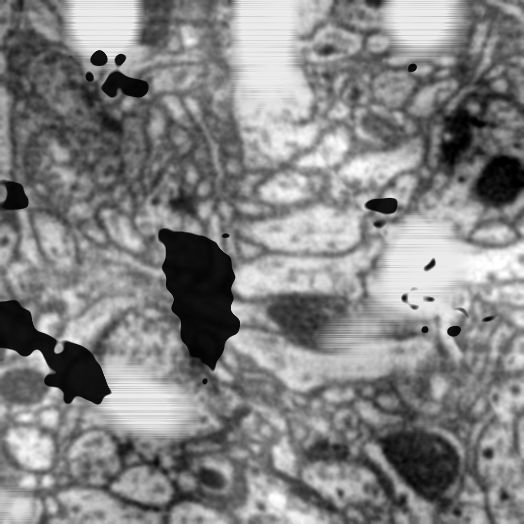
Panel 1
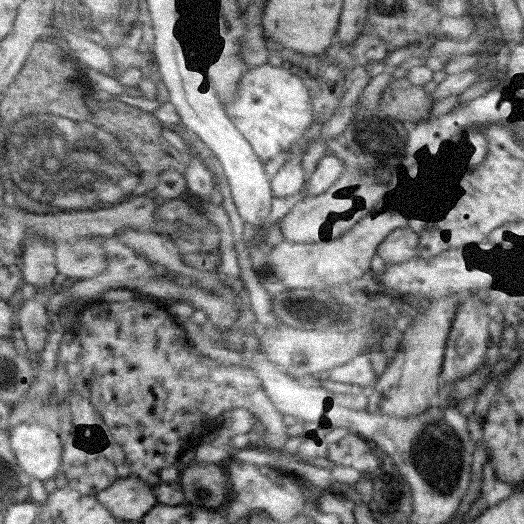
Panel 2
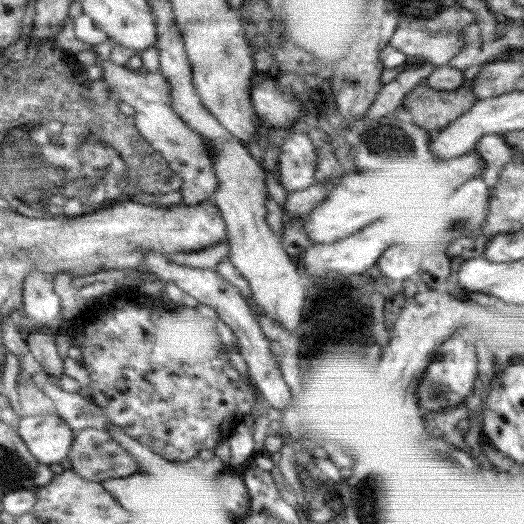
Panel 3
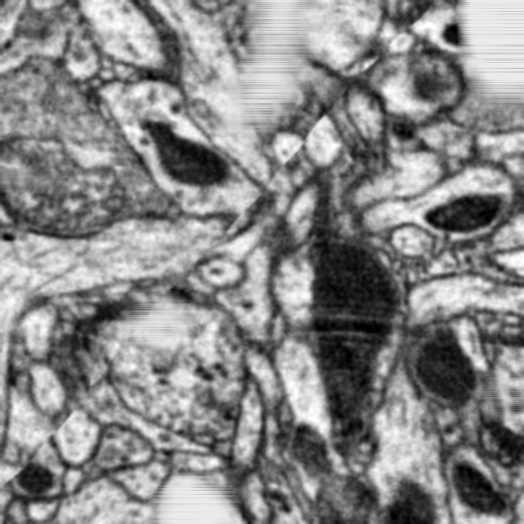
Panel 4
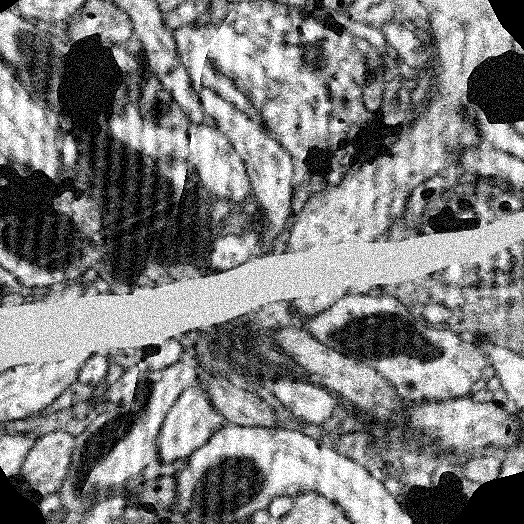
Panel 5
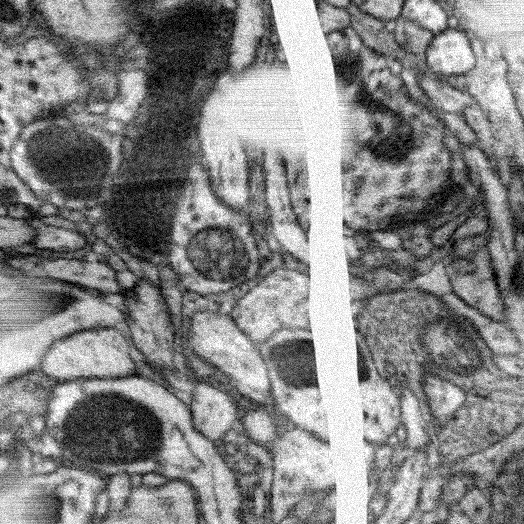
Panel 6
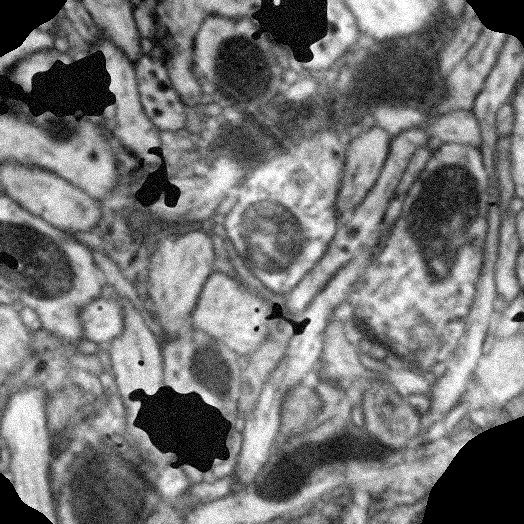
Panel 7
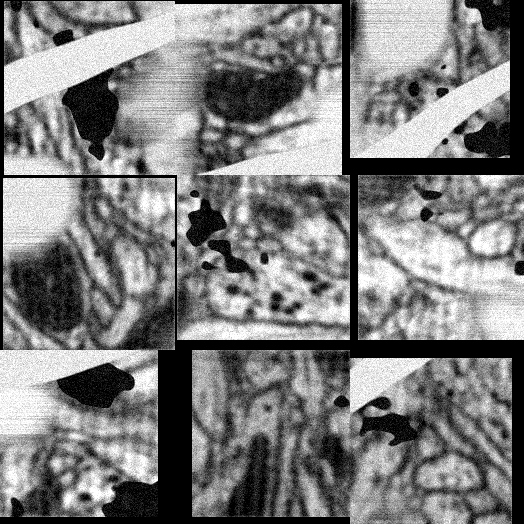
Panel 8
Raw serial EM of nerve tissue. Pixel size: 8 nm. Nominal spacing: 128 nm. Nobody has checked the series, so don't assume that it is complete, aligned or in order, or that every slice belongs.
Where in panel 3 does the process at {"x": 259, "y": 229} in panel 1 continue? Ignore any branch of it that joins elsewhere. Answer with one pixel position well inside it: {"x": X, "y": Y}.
{"x": 358, "y": 201}

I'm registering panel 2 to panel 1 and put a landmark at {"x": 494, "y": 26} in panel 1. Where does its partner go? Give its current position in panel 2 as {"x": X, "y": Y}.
{"x": 475, "y": 33}

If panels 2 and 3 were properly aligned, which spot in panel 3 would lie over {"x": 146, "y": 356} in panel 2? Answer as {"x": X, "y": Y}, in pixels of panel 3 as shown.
{"x": 156, "y": 358}

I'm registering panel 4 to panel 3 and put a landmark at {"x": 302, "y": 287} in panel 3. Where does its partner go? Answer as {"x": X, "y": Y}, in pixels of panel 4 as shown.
{"x": 318, "y": 259}

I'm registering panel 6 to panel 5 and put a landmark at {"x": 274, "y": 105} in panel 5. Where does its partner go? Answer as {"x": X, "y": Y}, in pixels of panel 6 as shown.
{"x": 290, "y": 173}

